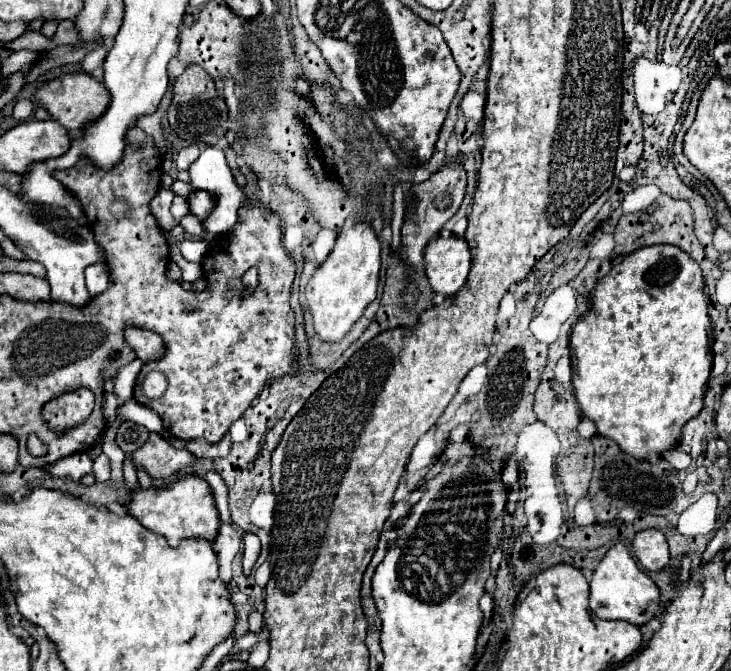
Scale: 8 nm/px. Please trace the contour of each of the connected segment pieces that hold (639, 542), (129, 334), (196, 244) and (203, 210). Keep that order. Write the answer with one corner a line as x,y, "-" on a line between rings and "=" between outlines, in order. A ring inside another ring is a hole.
656,528
640,530
632,540
632,548
634,548
634,554
640,560
640,564
650,572
658,572
664,566
668,566
668,562
670,562
668,542
666,542
664,534
=
126,326
126,344
130,348
134,348
136,356
142,362
148,360
158,360
164,356
164,342
158,334
144,330
144,328
136,328
136,326
=
184,240
182,244
178,244
178,248
190,262
202,262
202,258
206,256
204,252
208,252
208,244
204,244
204,240
=
196,190
196,192
190,194
188,204
190,204
190,210
192,210
200,220
204,220
204,218
210,214
210,210
212,210
214,200
212,200
212,196
210,196
208,192

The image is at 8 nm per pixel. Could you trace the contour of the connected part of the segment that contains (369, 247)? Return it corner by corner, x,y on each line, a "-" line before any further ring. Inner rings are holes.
350,216
338,240
310,278
306,286
306,302
314,316
314,328
324,342
336,342
346,336
350,326
362,316
366,306
376,298
378,292
378,272
380,272
380,242
370,224
370,218

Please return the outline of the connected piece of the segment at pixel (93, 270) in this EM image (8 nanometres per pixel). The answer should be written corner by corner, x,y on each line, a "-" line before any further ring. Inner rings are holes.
92,264
86,270
86,286
90,296
98,296
108,288
108,268
104,264

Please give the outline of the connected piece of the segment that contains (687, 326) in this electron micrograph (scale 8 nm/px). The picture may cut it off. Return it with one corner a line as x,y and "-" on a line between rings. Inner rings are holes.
644,246
628,256
622,258
620,264
614,264
612,270
598,280
596,288
590,292
590,310
572,326
570,334
570,352
572,352
572,374
574,374
574,392
578,398
578,404
582,408
582,414
596,422
598,434
614,440
624,452
628,452
634,458
646,458
648,454
662,454
678,444
678,438
682,434
682,426
692,420
702,410
702,398
706,390
706,382
710,376
712,366
712,322
708,316
708,302
704,296
704,278
700,272
700,266
692,262
688,254
684,254
676,246

